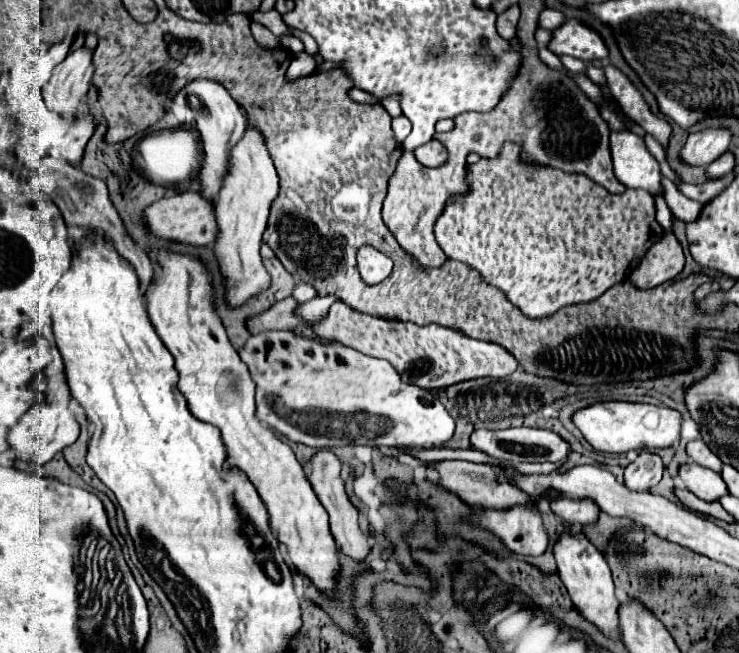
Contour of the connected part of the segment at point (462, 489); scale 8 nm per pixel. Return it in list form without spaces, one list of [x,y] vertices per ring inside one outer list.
[[[433,461],[427,467],[439,473],[437,485],[457,495],[467,505],[483,505],[483,507],[511,507],[515,503],[525,503],[525,495],[509,483],[509,473],[505,469],[493,465],[479,465],[469,461]]]

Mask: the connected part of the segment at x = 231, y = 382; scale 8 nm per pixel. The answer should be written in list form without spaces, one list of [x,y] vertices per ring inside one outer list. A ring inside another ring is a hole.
[[[157,251],[155,261],[161,269],[161,275],[155,277],[153,285],[145,293],[147,295],[147,313],[149,313],[149,319],[159,335],[159,339],[165,343],[165,347],[175,357],[175,365],[179,371],[177,387],[179,387],[181,395],[185,397],[191,415],[201,419],[203,423],[215,425],[221,431],[221,439],[223,439],[225,453],[227,453],[227,463],[223,463],[223,467],[227,471],[229,469],[243,471],[249,477],[249,481],[255,485],[257,493],[261,495],[261,499],[267,505],[267,511],[271,515],[271,527],[275,529],[279,543],[285,545],[287,555],[289,555],[291,563],[295,565],[295,569],[301,575],[309,577],[309,581],[317,587],[317,591],[323,597],[335,597],[337,575],[341,571],[341,563],[339,563],[337,543],[329,531],[329,515],[327,515],[327,511],[323,511],[323,505],[319,503],[315,491],[311,491],[311,483],[307,481],[305,471],[303,471],[301,463],[297,461],[295,453],[291,451],[291,447],[287,443],[279,441],[273,435],[273,431],[269,427],[265,427],[255,417],[255,397],[253,397],[255,383],[249,375],[247,365],[241,361],[241,357],[237,355],[237,351],[229,343],[229,339],[225,335],[225,327],[213,309],[213,301],[211,301],[213,287],[207,279],[205,265],[195,257],[165,253],[165,251]]]

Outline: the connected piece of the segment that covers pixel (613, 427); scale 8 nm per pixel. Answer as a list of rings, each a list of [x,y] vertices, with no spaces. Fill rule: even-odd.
[[[607,401],[585,407],[573,415],[573,423],[585,435],[595,451],[605,453],[627,453],[633,449],[667,449],[679,443],[681,415],[675,409],[663,405],[645,403],[623,403]]]

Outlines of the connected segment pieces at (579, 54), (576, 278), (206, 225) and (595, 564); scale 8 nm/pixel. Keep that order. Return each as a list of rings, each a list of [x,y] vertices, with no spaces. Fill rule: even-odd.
[[[567,19],[563,27],[557,27],[551,41],[547,43],[547,49],[553,51],[557,57],[571,55],[581,61],[607,59],[607,47],[599,39],[599,35],[581,25],[577,19]]]
[[[505,143],[497,159],[481,159],[467,169],[469,193],[447,203],[435,223],[435,239],[449,259],[477,269],[485,283],[501,289],[527,317],[547,317],[565,305],[587,303],[615,283],[627,279],[647,253],[655,201],[643,189],[613,195],[585,175],[527,165],[519,159],[521,145]]]
[[[193,191],[175,193],[171,197],[163,197],[157,203],[149,205],[143,211],[143,225],[157,239],[177,241],[177,243],[193,245],[193,247],[211,245],[217,235],[217,227],[215,227],[215,219],[213,219],[213,205],[207,203],[199,193],[193,193]]]
[[[563,533],[561,539],[555,543],[555,559],[559,565],[559,577],[565,583],[571,601],[579,615],[595,625],[605,637],[621,637],[619,629],[619,601],[615,597],[615,585],[611,579],[611,569],[605,561],[605,557],[595,549],[585,535],[573,535],[573,533]]]

